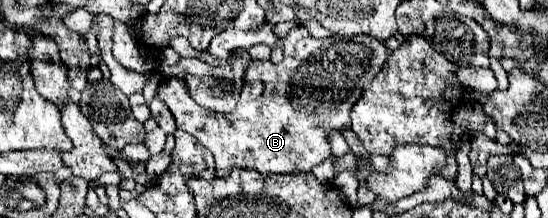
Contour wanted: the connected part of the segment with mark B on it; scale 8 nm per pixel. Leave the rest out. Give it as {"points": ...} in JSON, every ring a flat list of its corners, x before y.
{"points":[[297,27,283,37,285,59,279,65,273,65,271,61,251,61,245,71,241,99,233,111,219,113,199,107,187,95,185,83,175,77,169,77,161,83,157,97,175,115,177,129,191,133,203,147,207,147,215,155,217,177,227,177,233,167,257,167,257,171,261,173,311,171,315,165,323,163,333,155,331,143,327,139,329,131,343,131,351,127,349,113,353,109,353,103,359,101,363,85,375,79,375,73,383,69,383,63,387,63,389,53,391,49,385,45,385,41,369,35,331,35,327,39,317,39,307,31,307,27]]}

